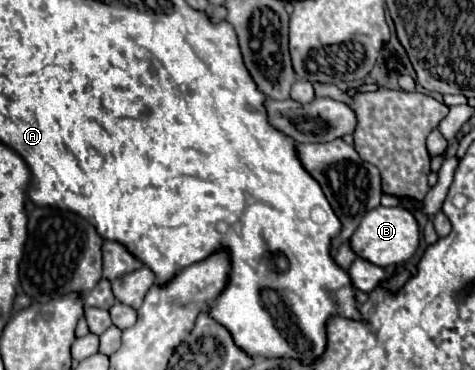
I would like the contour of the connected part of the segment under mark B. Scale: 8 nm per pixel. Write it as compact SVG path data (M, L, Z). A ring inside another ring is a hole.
M403 206L373 208L371 212L367 212L363 216L359 228L351 236L353 252L357 252L357 256L361 256L381 268L387 268L393 264L403 264L405 260L409 260L415 254L417 246L419 246L419 224L417 224L413 212Z

